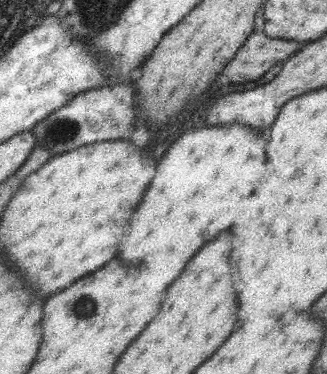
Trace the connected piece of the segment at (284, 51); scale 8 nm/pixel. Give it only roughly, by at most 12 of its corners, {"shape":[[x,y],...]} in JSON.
{"shape":[[262,32],[246,38],[222,74],[234,84],[261,78],[299,51],[298,41]]}

